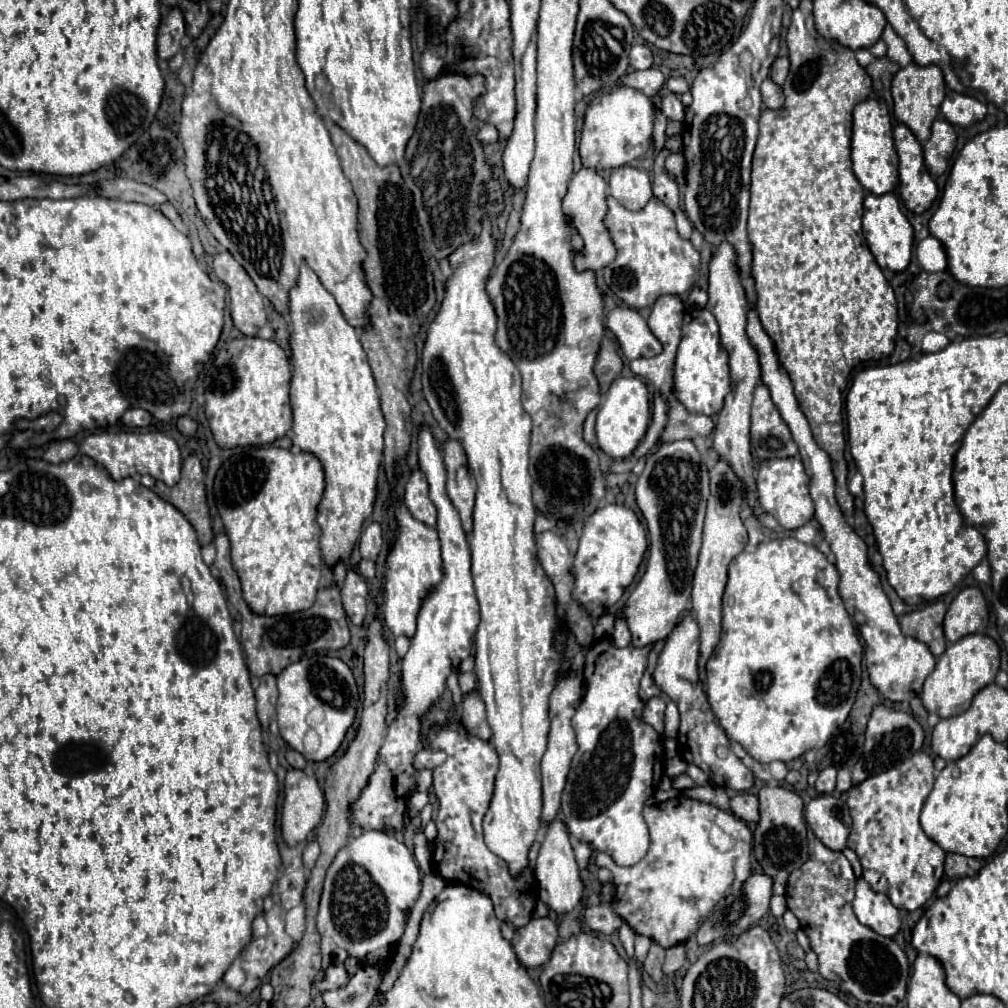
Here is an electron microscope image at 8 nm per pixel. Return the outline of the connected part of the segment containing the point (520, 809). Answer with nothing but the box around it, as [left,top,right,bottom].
[421,216,561,876]

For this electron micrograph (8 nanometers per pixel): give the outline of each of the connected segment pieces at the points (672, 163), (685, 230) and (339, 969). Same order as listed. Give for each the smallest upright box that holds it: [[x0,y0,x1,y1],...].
[[665,154,685,176],[675,211,693,238],[315,962,349,992]]

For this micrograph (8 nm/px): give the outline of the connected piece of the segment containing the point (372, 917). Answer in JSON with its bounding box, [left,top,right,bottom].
[317,830,421,964]

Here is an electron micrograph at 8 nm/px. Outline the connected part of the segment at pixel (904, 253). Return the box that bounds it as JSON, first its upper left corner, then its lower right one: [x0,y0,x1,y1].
[863,192,913,272]

